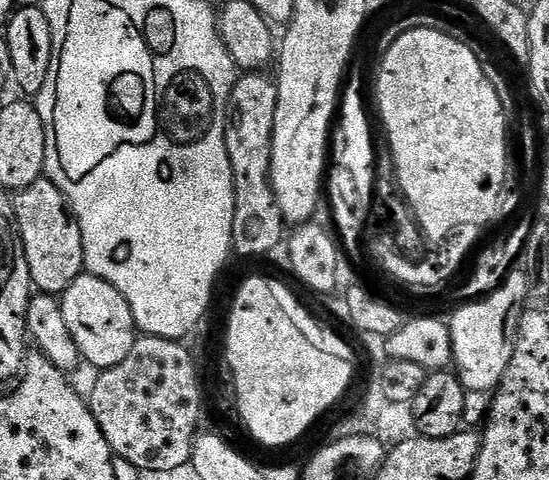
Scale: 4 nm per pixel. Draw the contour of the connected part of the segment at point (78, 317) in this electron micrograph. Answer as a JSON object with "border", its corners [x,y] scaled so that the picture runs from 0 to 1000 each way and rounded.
{"border":[[[151,571],[124,596],[111,619],[113,644],[117,646],[117,671],[124,671],[124,688],[131,688],[131,704],[138,704],[138,721],[146,729],[151,752],[177,771],[208,767],[226,746],[237,742],[237,731],[248,706],[248,685],[240,646],[211,604],[189,579]]]}

